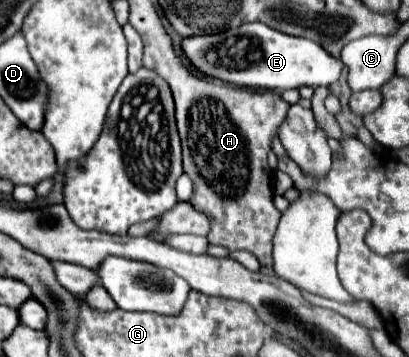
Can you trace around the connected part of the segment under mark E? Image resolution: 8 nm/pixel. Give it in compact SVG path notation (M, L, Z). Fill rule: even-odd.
M244 23L224 33L184 39L182 49L186 57L204 75L220 77L222 81L238 87L254 87L254 89L286 91L304 85L310 87L332 85L340 79L344 67L344 63L338 57L332 57L318 43L304 37L280 33L276 29L266 27L264 23Z

